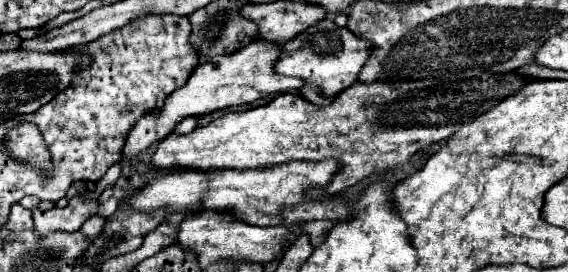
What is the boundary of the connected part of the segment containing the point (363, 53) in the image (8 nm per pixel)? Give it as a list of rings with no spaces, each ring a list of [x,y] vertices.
[[[324,18],[306,32],[294,36],[284,44],[284,50],[276,62],[276,72],[284,76],[298,76],[306,84],[316,84],[322,88],[324,96],[338,96],[342,90],[358,80],[364,62],[370,58],[372,42],[356,38],[348,28],[340,28],[332,18]]]

